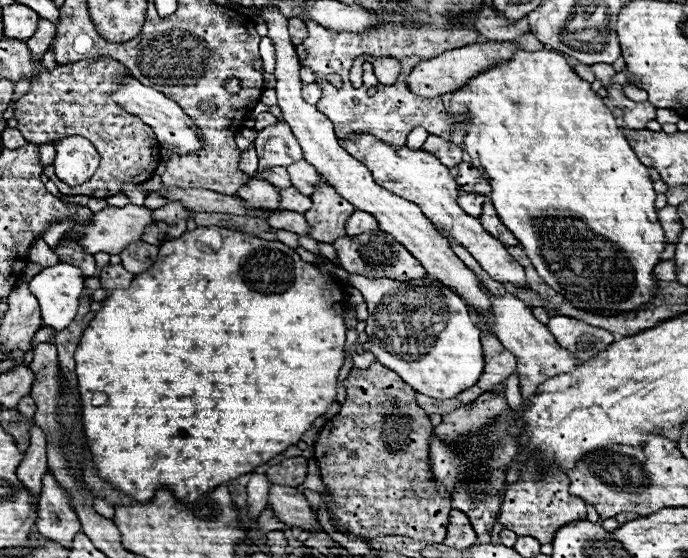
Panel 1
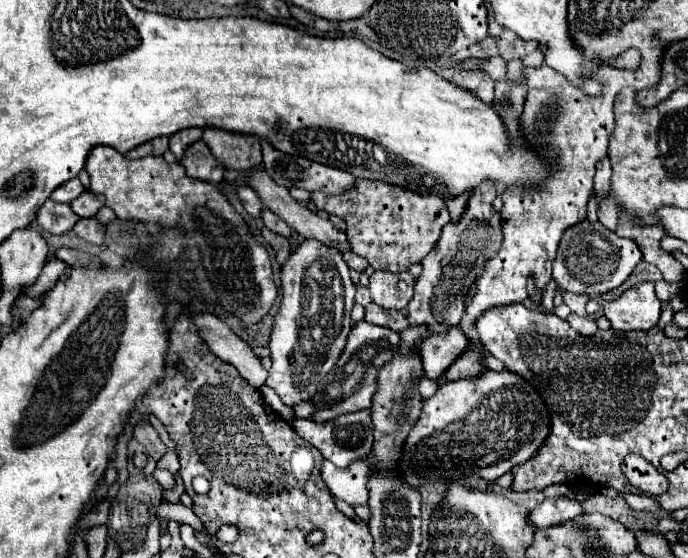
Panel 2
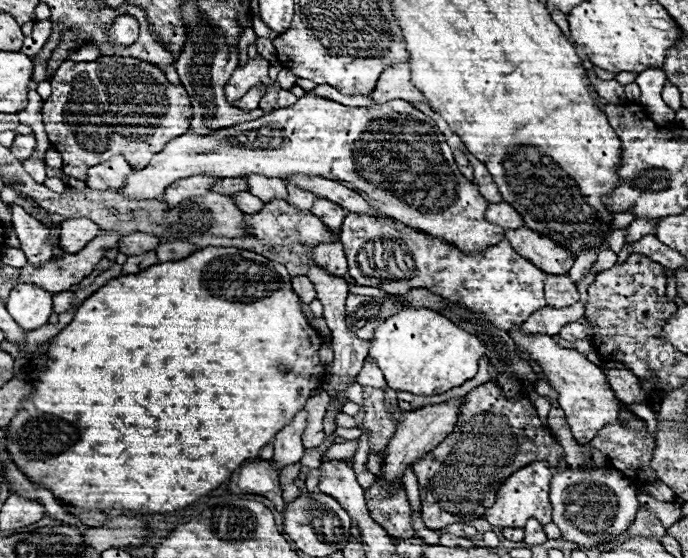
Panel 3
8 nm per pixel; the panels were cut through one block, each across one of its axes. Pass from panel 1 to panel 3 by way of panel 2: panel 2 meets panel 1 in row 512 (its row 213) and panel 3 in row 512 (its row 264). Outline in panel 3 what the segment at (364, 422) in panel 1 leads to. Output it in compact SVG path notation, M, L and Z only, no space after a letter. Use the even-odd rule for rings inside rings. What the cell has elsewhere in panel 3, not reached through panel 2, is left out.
M376 480L376 482L372 484L372 488L366 492L366 506L368 506L368 510L370 510L370 516L372 516L382 528L386 528L386 532L388 532L390 536L394 536L394 538L412 538L412 536L416 536L416 532L414 532L412 526L410 526L410 522L412 522L412 518L410 518L412 508L410 508L410 502L408 502L408 498L406 498L406 492L404 492L404 490L398 490L396 494L388 496L384 484L386 484L386 482Z

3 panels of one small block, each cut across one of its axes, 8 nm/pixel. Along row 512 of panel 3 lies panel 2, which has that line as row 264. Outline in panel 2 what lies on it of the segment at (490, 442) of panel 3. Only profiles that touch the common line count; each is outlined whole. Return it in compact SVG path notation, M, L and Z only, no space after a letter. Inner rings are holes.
M482 182L478 190L472 192L466 212L458 224L448 224L442 230L442 236L434 250L422 260L422 274L416 278L416 290L412 300L402 310L386 310L378 304L370 302L366 306L366 322L388 326L396 332L406 330L410 326L428 324L430 334L444 334L450 326L458 326L460 318L468 304L468 288L476 282L480 272L484 270L484 262L490 260L502 244L502 228L500 214L494 210L492 202L498 196L494 182Z

